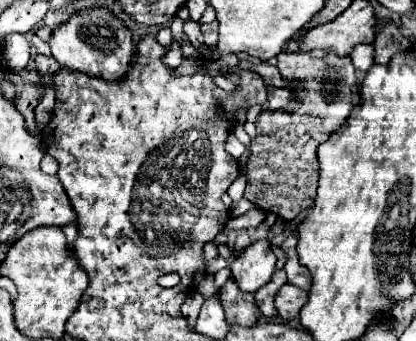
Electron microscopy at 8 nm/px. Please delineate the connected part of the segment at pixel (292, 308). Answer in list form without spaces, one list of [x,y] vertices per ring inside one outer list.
[[[285,284],[275,296],[275,308],[285,322],[297,318],[305,302],[307,302],[307,292],[297,292],[297,286],[291,284]]]

